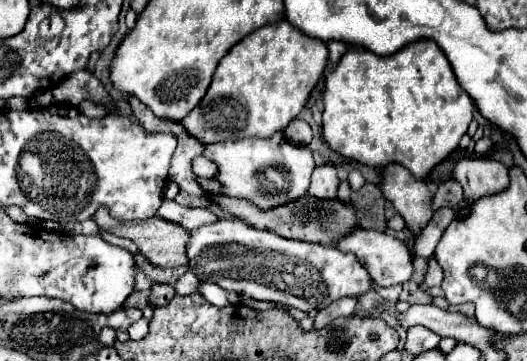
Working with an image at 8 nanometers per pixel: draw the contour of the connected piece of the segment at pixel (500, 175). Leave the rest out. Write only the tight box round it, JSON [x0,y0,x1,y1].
[452,159,508,201]

